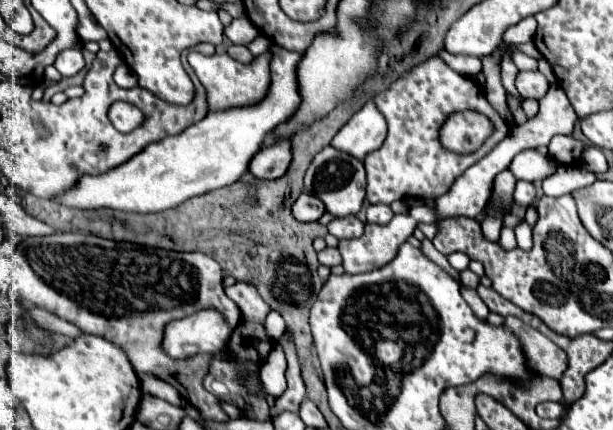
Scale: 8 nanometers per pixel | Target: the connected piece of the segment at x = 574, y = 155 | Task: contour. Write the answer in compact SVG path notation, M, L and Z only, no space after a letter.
M555 135L549 143L549 155L555 157L559 163L575 165L581 159L583 147L585 147L585 143L573 139L569 135Z

